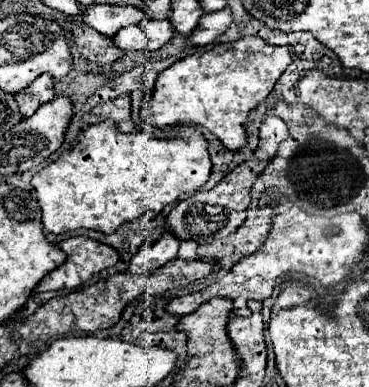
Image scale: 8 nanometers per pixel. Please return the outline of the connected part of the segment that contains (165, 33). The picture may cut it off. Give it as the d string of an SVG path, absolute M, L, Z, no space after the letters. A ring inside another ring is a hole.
M156 20L156 30L154 30L154 50L158 50L162 44L166 44L174 36L174 30L168 20Z

